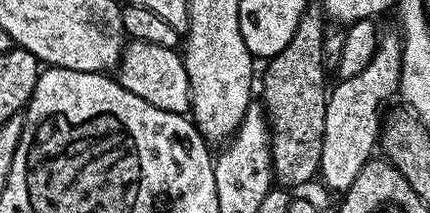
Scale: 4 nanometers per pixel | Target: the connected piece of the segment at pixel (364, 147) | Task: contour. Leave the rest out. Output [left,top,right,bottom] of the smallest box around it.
[319,34,401,193]

